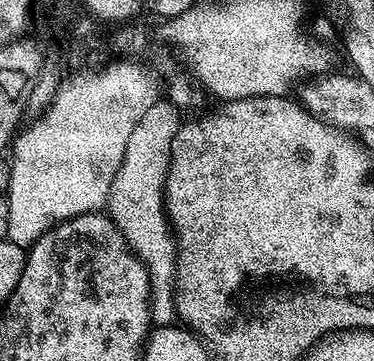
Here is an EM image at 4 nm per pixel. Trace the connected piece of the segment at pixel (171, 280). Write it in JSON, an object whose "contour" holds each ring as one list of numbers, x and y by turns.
{"contour":[[157,99,154,105,150,105,150,109,146,109,146,114,139,119,138,125,134,125,134,133,130,133,130,145,126,145,126,157,122,157,122,165,114,177,114,185,110,189,106,204,107,214,111,215,122,235,126,237,132,254,138,256,146,265,152,285,152,322,156,327,173,326,178,319,177,239,165,206,164,186,172,165,172,146,182,122,182,111,175,102,168,100,167,103,166,99]]}

